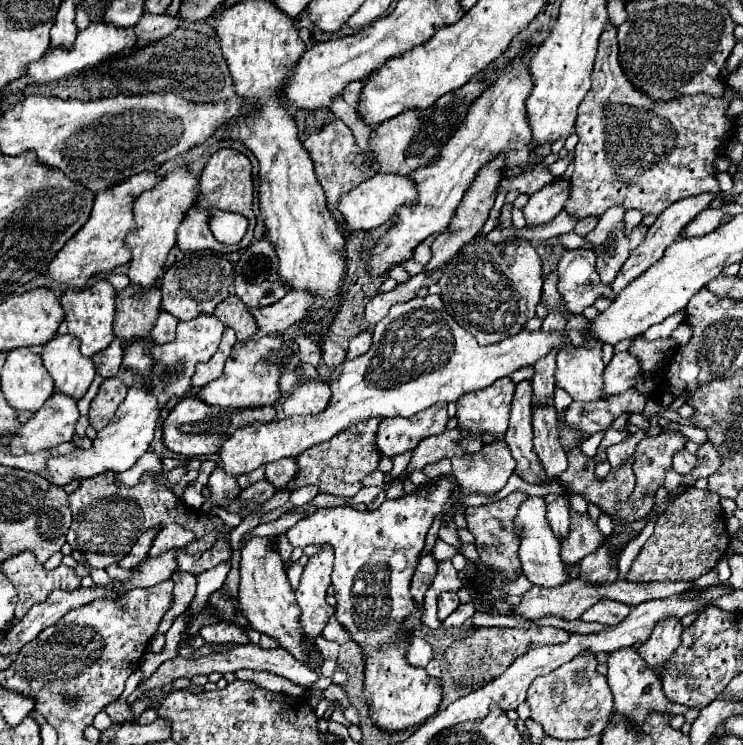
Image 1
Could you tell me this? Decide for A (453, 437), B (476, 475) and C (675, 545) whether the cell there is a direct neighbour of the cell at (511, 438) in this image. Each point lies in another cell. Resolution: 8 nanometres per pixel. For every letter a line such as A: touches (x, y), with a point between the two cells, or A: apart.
A: apart
B: touches (511, 454)
C: apart

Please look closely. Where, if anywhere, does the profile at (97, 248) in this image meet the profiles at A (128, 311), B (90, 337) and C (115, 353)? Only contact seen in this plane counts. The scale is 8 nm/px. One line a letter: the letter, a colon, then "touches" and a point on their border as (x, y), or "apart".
A: apart
B: touches (76, 288)
C: apart

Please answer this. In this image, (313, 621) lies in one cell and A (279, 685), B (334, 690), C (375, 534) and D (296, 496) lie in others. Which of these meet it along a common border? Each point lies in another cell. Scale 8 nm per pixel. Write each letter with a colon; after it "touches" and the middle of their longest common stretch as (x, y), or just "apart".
A: apart
B: apart
C: touches (333, 558)
D: apart

